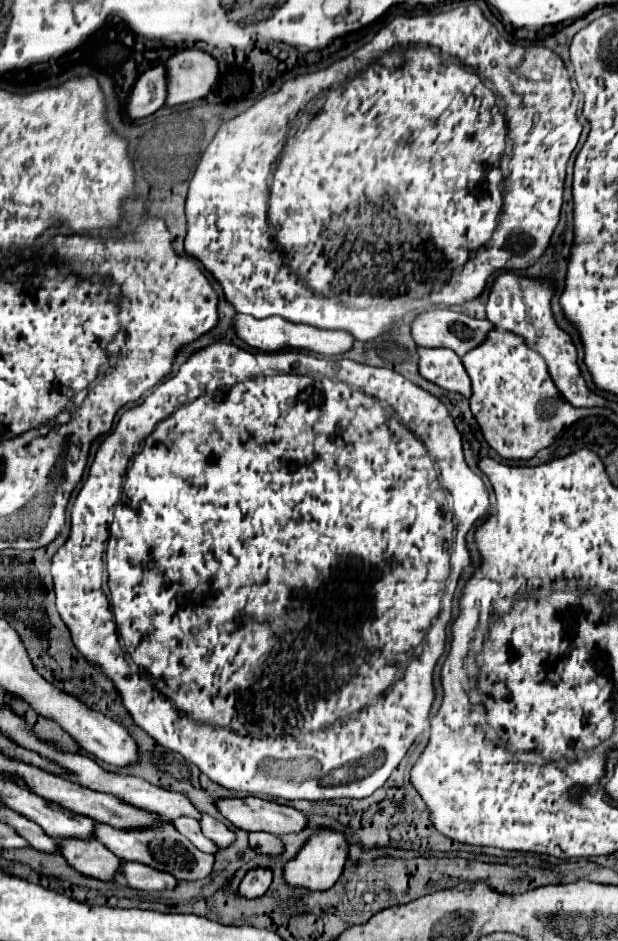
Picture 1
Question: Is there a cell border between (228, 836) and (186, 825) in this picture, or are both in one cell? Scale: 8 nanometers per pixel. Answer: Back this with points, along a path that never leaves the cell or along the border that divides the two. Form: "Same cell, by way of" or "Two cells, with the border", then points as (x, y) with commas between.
Two cells, with the border (199, 820), (202, 833), (208, 839), (211, 839), (218, 846)

